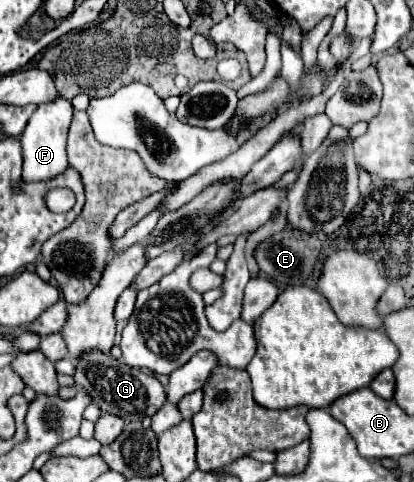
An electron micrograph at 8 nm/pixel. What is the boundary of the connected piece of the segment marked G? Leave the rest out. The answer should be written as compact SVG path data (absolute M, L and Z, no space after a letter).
M87 351L85 355L81 355L81 359L75 365L73 379L81 389L85 389L91 395L93 403L103 413L117 415L125 421L141 421L143 417L151 417L159 411L159 407L165 401L165 389L155 379L155 375L129 367L123 361L113 359L109 353L101 351Z

